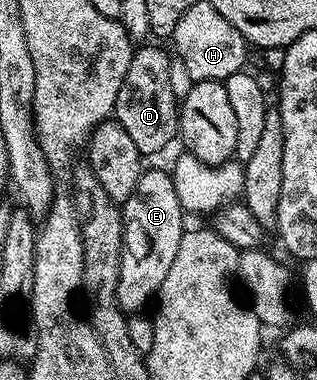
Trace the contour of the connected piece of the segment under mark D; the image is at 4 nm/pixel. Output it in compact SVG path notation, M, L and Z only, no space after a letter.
M153 42L134 51L131 66L127 66L123 86L119 86L119 98L115 98L113 107L113 116L117 123L123 126L123 130L127 130L128 136L145 158L149 158L152 152L163 151L179 136L179 96L178 93L173 93L173 72L169 69L170 53L166 52L156 48Z

